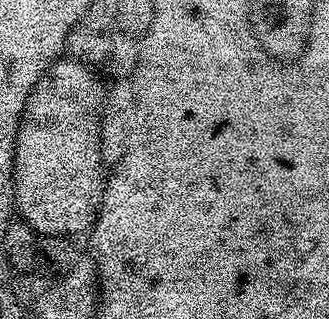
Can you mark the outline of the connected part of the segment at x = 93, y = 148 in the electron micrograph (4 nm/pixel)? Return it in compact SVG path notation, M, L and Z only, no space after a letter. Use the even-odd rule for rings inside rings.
M62 59L51 68L48 76L38 86L30 99L30 106L26 108L26 115L22 118L22 132L18 134L18 155L16 158L16 209L21 220L31 225L42 237L69 237L77 238L77 233L89 234L93 230L106 199L106 186L108 184L108 163L102 154L102 135L104 118L108 104L108 89L105 89L103 78L86 65L73 59Z

